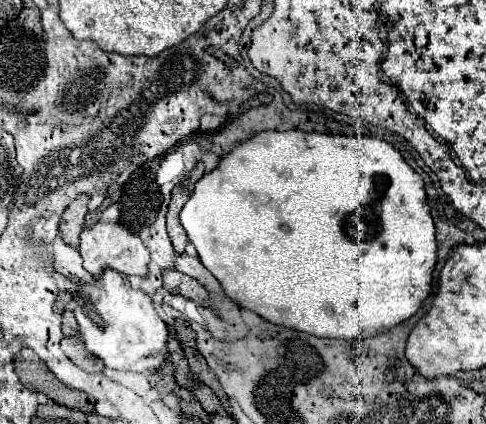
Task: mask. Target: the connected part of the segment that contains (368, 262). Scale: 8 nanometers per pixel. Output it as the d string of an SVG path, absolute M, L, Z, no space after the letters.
M270 130L260 132L240 144L236 144L230 154L226 154L212 172L206 172L190 194L190 200L180 212L180 222L194 244L202 264L220 280L228 298L238 302L238 306L248 308L272 324L288 326L318 338L348 338L360 340L384 332L406 318L410 318L430 294L432 270L436 264L436 236L430 208L426 204L426 192L422 178L404 162L402 154L388 142L372 136L338 136L326 132L306 132L294 130Z

